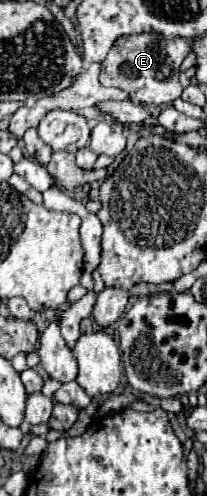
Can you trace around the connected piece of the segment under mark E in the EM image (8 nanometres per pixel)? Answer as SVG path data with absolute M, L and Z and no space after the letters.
M153 34L121 36L121 40L117 40L117 44L111 48L109 56L101 64L99 82L103 86L115 86L125 90L133 102L145 106L171 104L173 100L181 98L183 88L179 84L179 66L189 50L189 42L183 38L161 40L161 36Z

